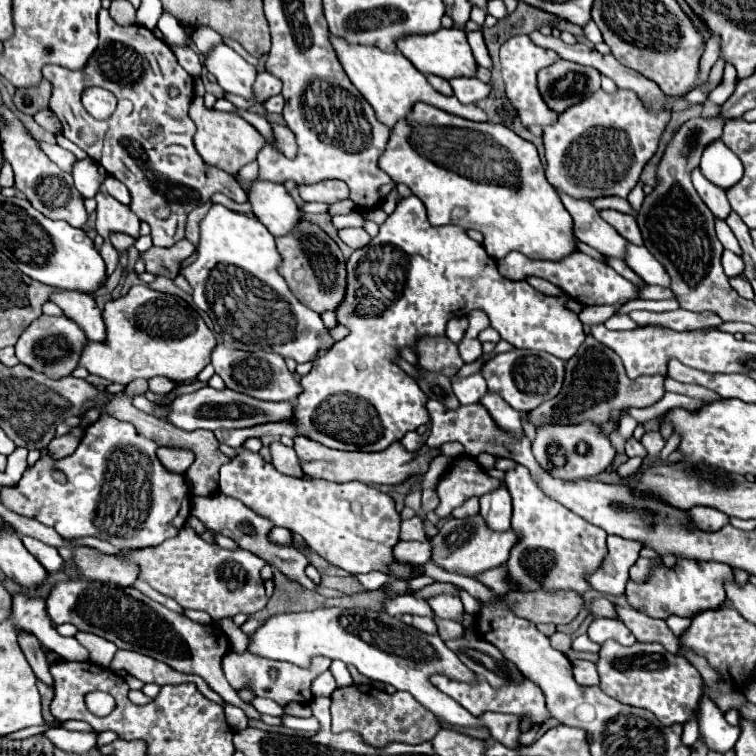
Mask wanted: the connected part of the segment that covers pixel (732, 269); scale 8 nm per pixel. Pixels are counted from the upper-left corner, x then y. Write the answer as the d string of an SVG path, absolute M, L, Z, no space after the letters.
M724 251L722 265L724 265L724 273L728 277L736 277L736 275L740 275L744 271L744 263L740 263L740 257L734 255L732 251Z

